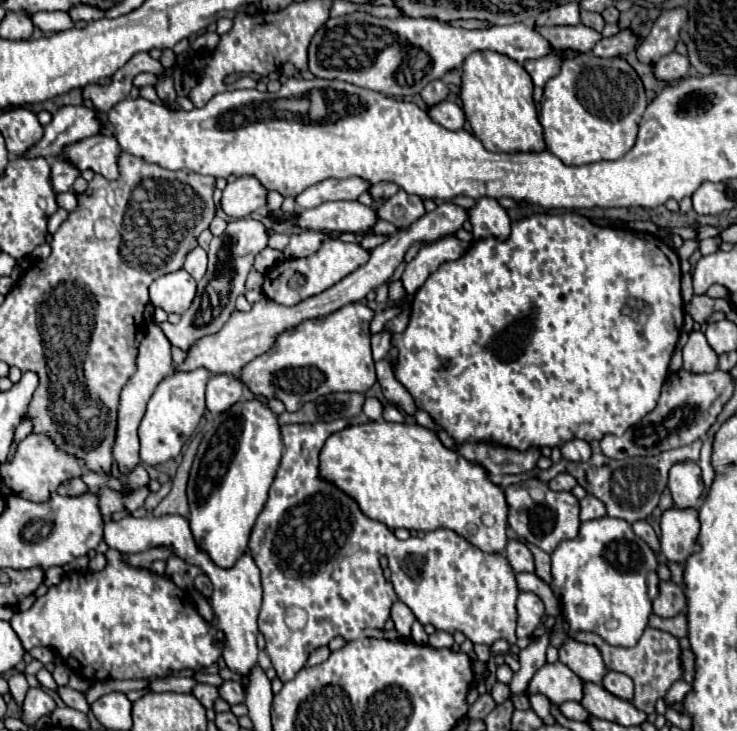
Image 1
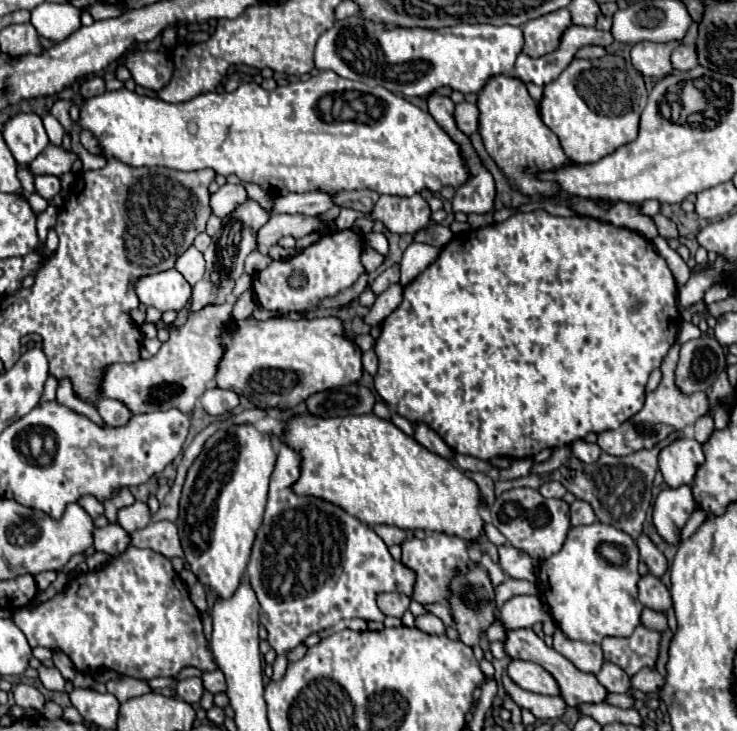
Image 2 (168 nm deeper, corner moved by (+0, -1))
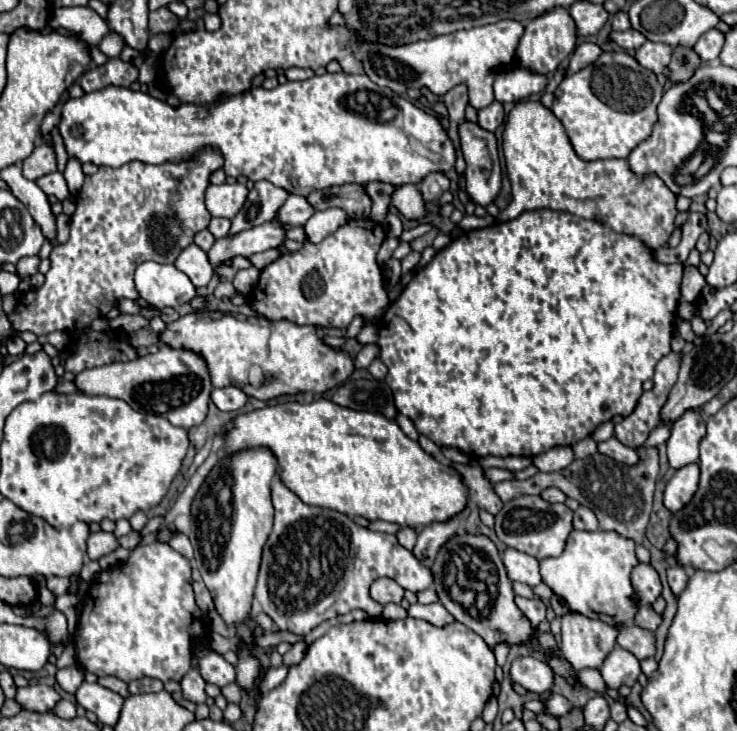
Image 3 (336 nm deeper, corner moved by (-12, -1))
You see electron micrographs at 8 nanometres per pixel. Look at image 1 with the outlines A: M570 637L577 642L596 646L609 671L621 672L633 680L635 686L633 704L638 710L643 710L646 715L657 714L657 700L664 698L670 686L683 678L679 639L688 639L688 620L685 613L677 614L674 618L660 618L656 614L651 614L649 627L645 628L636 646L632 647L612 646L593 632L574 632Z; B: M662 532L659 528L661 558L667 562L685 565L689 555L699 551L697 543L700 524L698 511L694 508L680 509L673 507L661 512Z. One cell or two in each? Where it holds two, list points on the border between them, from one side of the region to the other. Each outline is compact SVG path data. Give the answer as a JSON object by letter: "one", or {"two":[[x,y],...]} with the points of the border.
{"A":{"two":[[649,627],[667,631],[678,639]]},"B":"one"}

